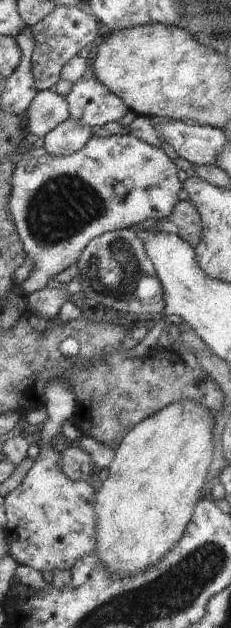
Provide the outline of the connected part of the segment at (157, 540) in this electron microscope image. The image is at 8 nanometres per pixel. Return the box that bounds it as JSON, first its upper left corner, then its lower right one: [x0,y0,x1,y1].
[95,400,214,576]

